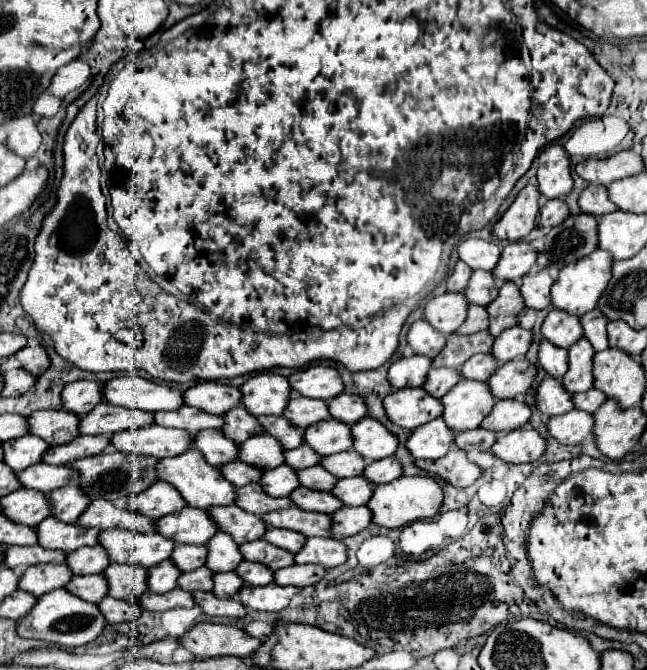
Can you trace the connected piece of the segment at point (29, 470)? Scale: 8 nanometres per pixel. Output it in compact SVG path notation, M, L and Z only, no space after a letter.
M38 463L32 467L26 467L24 471L16 473L20 479L20 485L24 489L34 489L40 493L50 493L54 489L60 489L68 485L70 481L78 479L78 473L66 465L46 465Z

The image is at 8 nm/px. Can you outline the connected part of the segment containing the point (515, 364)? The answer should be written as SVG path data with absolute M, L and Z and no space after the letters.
M516 359L500 365L488 379L488 387L492 395L496 395L496 401L518 399L530 389L534 375L536 367L532 367L526 359Z

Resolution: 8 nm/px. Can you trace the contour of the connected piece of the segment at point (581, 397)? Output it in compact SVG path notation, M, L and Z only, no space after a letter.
M590 389L586 393L576 393L572 395L572 401L574 401L574 407L576 409L584 409L588 413L594 413L594 409L598 409L602 403L604 403L604 393L602 391L596 391L596 389Z

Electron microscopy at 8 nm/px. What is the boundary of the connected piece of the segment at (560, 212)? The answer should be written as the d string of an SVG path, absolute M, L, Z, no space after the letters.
M564 199L546 201L538 213L538 227L556 227L570 215Z

